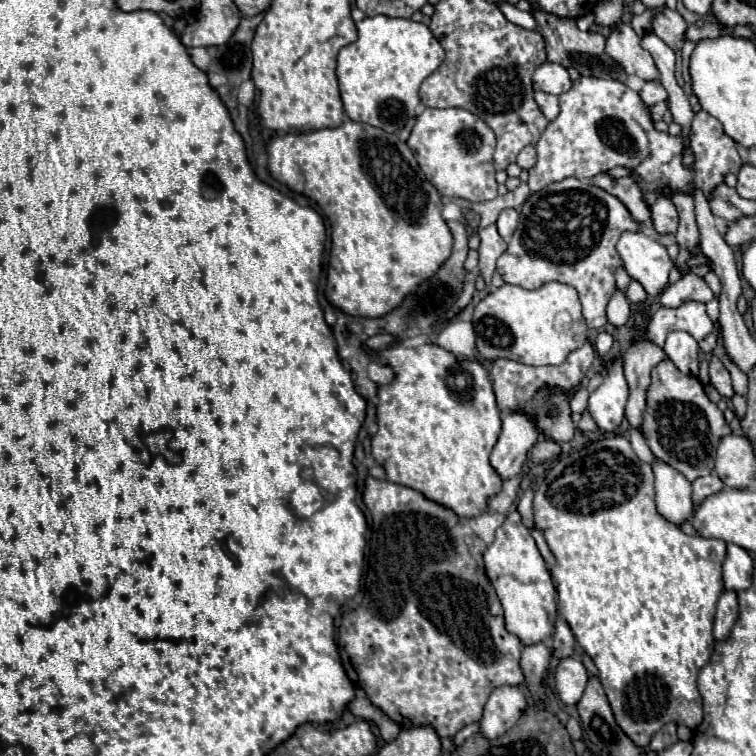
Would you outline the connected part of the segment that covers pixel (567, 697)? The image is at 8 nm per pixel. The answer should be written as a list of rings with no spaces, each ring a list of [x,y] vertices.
[[[568,657],[558,663],[554,671],[554,679],[556,679],[556,691],[560,699],[566,705],[576,705],[588,685],[588,671],[582,665],[582,661]]]

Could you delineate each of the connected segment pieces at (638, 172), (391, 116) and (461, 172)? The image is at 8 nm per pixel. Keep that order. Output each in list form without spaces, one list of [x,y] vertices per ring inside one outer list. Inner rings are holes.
[[[580,77],[578,91],[572,87],[560,95],[560,113],[542,133],[536,151],[538,163],[528,171],[528,187],[532,193],[566,177],[592,179],[596,173],[624,167],[636,175],[644,199],[650,195],[664,195],[666,185],[670,185],[674,193],[692,195],[700,189],[704,195],[710,195],[716,185],[724,183],[726,173],[738,173],[742,167],[742,157],[738,155],[734,141],[706,111],[694,115],[688,137],[674,137],[668,131],[658,131],[654,127],[650,109],[636,91],[620,81],[598,77]],[[686,149],[694,155],[694,165],[690,167],[682,163],[682,151]]]
[[[386,15],[364,17],[358,27],[358,39],[346,45],[338,55],[338,83],[340,95],[344,101],[344,111],[352,121],[360,121],[366,125],[376,125],[388,133],[398,133],[408,119],[416,117],[416,107],[420,105],[418,89],[426,77],[430,77],[444,61],[444,49],[430,33],[424,23],[416,23],[412,19],[392,19]]]
[[[426,109],[416,117],[410,139],[406,141],[414,151],[426,179],[446,197],[462,197],[468,201],[488,201],[498,195],[494,179],[492,153],[496,135],[492,129],[466,109]]]

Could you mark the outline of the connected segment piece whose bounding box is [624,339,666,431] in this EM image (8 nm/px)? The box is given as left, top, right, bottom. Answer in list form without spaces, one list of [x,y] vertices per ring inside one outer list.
[[[636,339],[630,349],[624,353],[624,375],[630,387],[630,397],[626,405],[626,421],[632,429],[642,429],[648,385],[650,385],[650,371],[654,365],[666,359],[664,349],[656,347],[654,343]]]

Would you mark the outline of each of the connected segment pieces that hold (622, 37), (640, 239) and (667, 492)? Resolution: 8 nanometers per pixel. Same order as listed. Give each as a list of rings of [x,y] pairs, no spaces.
[[[618,23],[612,27],[612,33],[606,39],[606,53],[618,61],[628,75],[638,75],[644,81],[660,79],[660,71],[652,55],[640,45],[640,37],[626,23]]]
[[[642,231],[622,233],[616,249],[624,261],[626,273],[638,281],[648,295],[660,295],[668,287],[674,261],[662,243],[652,241]]]
[[[656,461],[652,465],[654,469],[654,477],[656,477],[656,509],[658,513],[674,523],[674,525],[682,525],[684,521],[688,521],[694,513],[694,505],[692,505],[692,487],[686,481],[686,477],[682,473],[678,473],[676,469],[672,469],[670,465]]]

